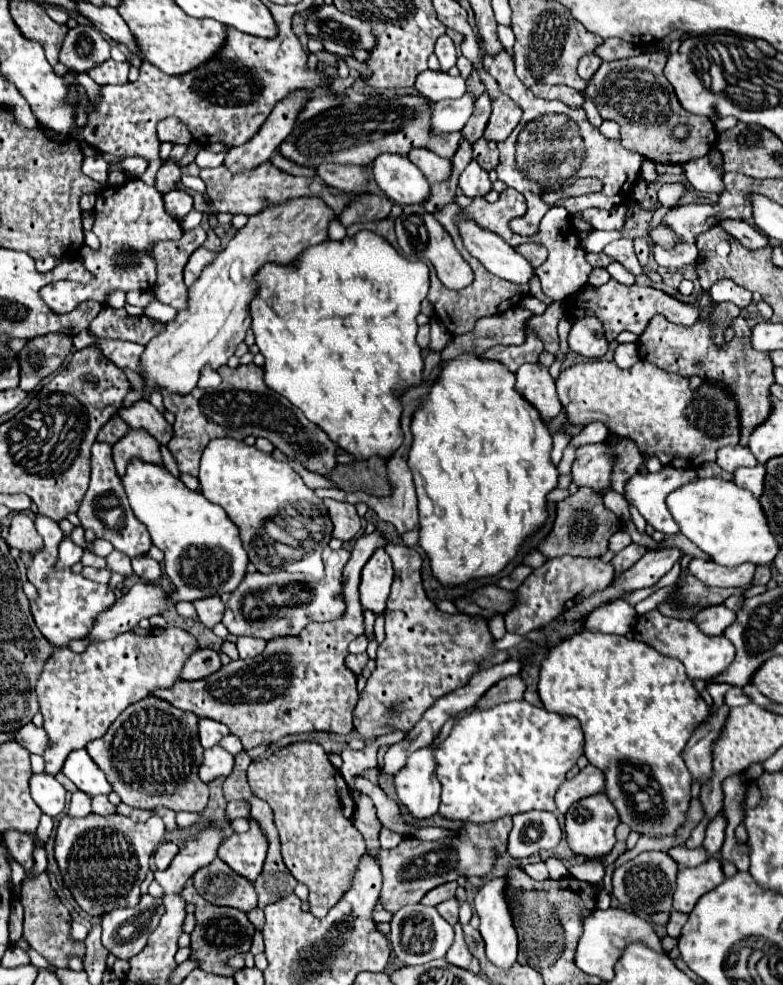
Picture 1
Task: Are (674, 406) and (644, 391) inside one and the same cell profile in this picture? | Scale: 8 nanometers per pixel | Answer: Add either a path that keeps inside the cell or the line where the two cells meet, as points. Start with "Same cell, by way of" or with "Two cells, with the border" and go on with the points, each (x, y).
Same cell, by way of (659, 400)

